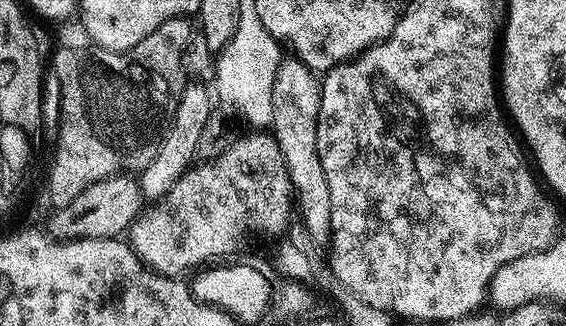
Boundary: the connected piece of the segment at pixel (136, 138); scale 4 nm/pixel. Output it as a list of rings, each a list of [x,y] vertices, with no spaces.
[[[177,16],[152,30],[144,42],[140,42],[127,52],[110,52],[107,48],[62,48],[54,56],[53,79],[58,81],[63,92],[62,142],[58,154],[57,168],[54,170],[53,198],[58,204],[68,206],[76,194],[88,190],[96,182],[109,176],[117,176],[127,170],[145,168],[162,145],[162,139],[170,128],[170,119],[176,114],[178,99],[188,79],[182,71],[182,51],[189,43],[191,21],[185,16]]]

